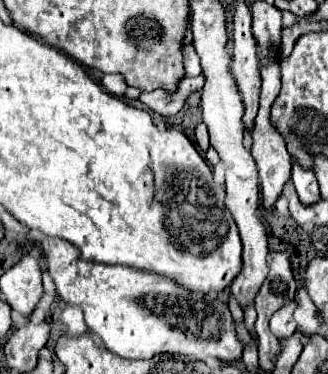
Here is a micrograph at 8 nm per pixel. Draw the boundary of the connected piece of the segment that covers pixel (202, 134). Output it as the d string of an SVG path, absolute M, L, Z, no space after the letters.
M200 123L195 129L195 141L199 148L206 152L210 145L209 132L204 123Z

